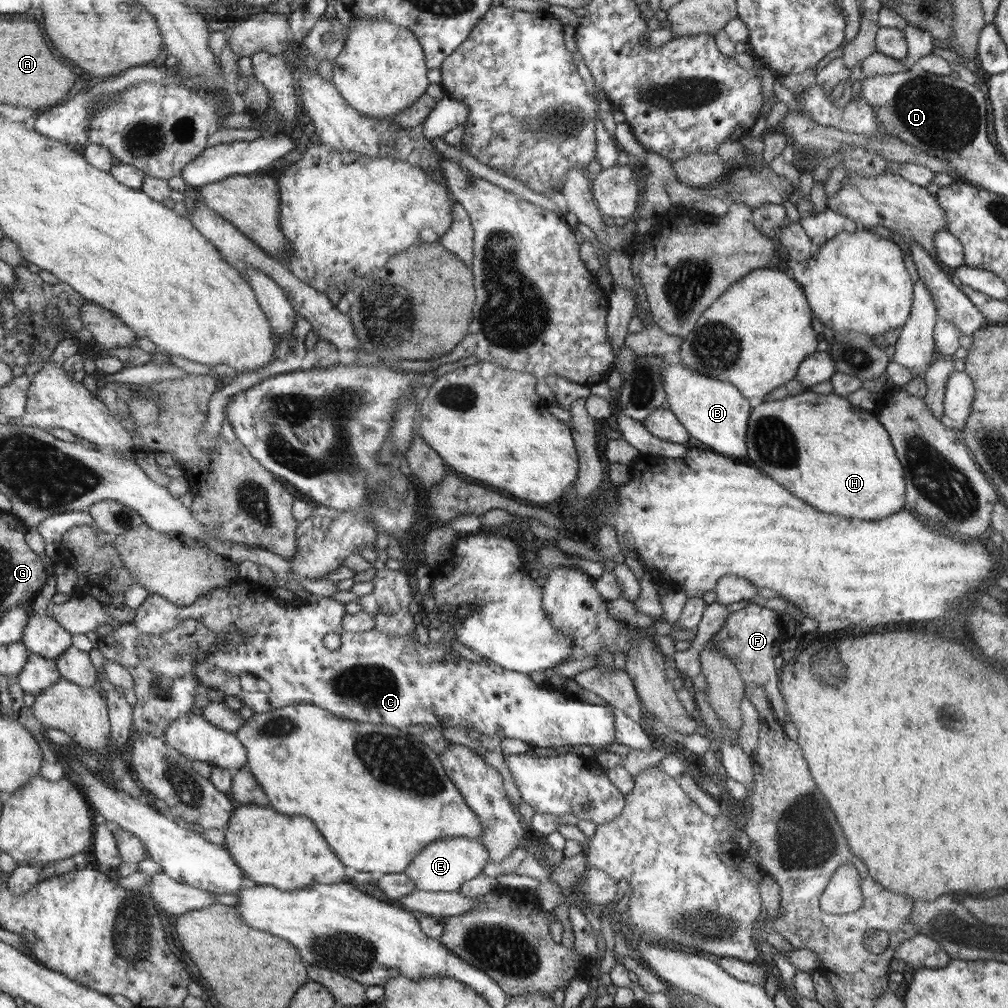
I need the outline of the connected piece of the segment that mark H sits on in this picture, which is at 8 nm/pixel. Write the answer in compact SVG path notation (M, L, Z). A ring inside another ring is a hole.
M808 390L795 396L788 396L786 399L755 402L752 407L752 416L749 418L748 436L745 441L750 448L748 460L754 462L754 466L758 466L758 470L762 470L764 474L770 474L770 478L774 478L776 482L782 482L782 486L786 486L786 490L790 490L790 494L798 494L798 498L802 498L806 504L814 506L816 510L822 510L824 514L836 514L836 516L857 518L858 520L883 520L883 518L901 512L906 504L904 502L904 484L906 484L904 468L897 457L889 431L885 429L885 425L877 418L875 412L852 406L848 399L841 395L816 394Z

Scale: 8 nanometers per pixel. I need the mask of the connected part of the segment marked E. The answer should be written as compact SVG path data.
M461 837L438 840L427 845L417 858L414 858L412 866L409 866L410 870L407 869L403 874L414 882L416 889L432 893L457 892L467 881L477 878L485 871L488 854L480 839Z

